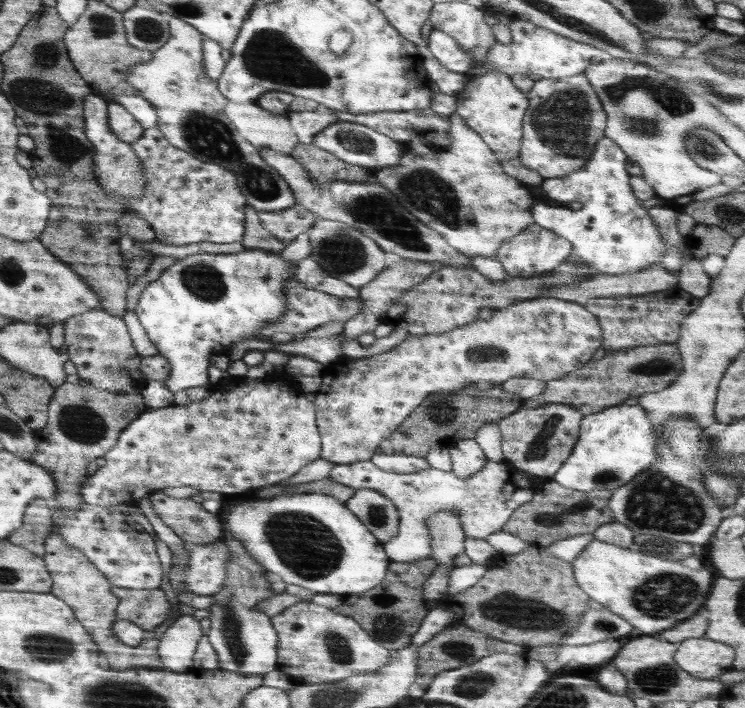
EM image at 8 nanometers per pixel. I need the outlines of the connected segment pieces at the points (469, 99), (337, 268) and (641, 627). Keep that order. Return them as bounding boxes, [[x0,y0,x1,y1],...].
[[452,70,529,161],[307,220,386,289],[571,539,714,634]]

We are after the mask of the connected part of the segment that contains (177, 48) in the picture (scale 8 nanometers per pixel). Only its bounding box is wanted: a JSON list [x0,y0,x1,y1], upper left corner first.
[126,18,297,212]

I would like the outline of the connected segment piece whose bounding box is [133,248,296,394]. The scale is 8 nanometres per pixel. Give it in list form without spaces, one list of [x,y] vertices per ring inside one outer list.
[[[244,248],[239,254],[205,253],[188,256],[163,270],[157,279],[146,281],[133,311],[158,352],[171,364],[171,373],[165,380],[166,388],[176,394],[180,390],[208,385],[208,366],[212,355],[230,356],[232,344],[254,339],[258,330],[263,330],[267,324],[283,316],[287,298],[284,284],[288,284],[288,277],[294,277],[294,266],[293,263],[282,261],[280,255]]]

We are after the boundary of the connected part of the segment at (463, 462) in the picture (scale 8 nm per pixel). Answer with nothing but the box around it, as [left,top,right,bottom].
[448,438,488,478]

